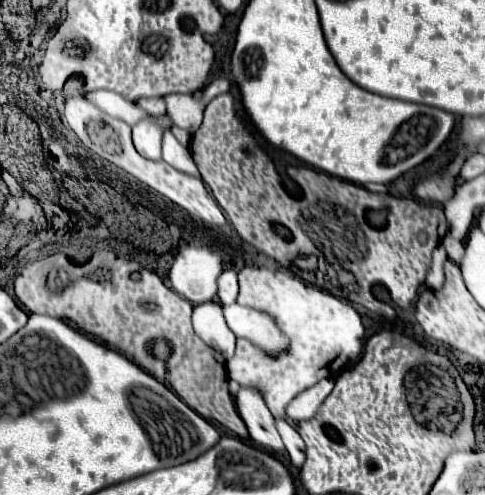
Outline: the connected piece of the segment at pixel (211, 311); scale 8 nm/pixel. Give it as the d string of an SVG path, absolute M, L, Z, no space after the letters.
M205 302L193 306L193 330L213 350L221 352L229 360L235 352L235 334L227 328L221 304Z

